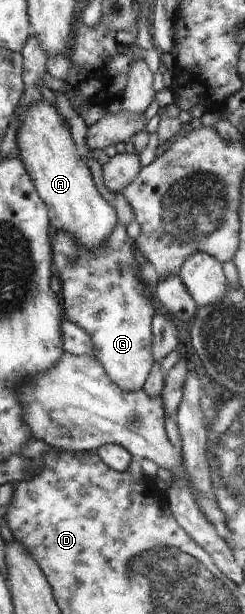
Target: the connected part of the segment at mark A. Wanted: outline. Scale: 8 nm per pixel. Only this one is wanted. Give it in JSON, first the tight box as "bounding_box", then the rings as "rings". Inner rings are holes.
{"bounding_box":[16,100,117,250],"rings":[[[39,100],[30,108],[22,111],[16,127],[18,157],[24,163],[27,175],[33,180],[35,189],[39,197],[46,203],[50,224],[56,227],[56,231],[65,230],[69,232],[77,241],[78,246],[84,250],[98,250],[112,234],[117,216],[114,207],[109,205],[97,192],[91,170],[86,164],[86,160],[79,156],[77,143],[73,141],[70,134],[70,126],[58,109],[49,104],[46,100]]]}

